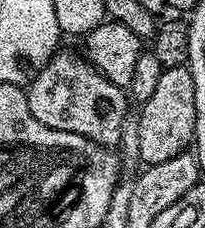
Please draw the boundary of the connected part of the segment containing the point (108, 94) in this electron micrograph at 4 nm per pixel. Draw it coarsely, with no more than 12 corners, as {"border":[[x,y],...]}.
{"border":[[56,51],[26,85],[33,118],[118,145],[128,93]]}

